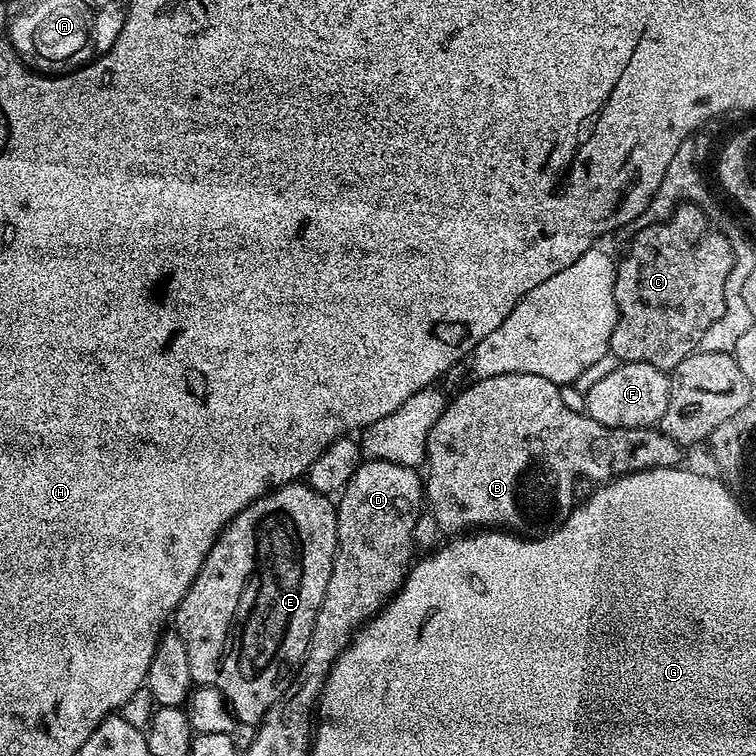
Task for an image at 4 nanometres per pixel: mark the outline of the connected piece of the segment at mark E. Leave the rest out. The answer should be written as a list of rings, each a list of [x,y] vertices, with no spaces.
[[[306,482],[283,484],[280,488],[275,488],[274,491],[258,498],[250,506],[246,506],[246,510],[242,510],[224,527],[224,531],[214,542],[210,554],[206,554],[190,590],[186,590],[182,602],[176,607],[174,630],[180,635],[182,642],[186,642],[186,655],[190,658],[190,674],[193,681],[197,685],[221,692],[237,721],[255,726],[259,725],[268,713],[269,708],[280,699],[280,694],[286,687],[286,681],[293,675],[294,669],[303,664],[304,655],[307,654],[312,641],[316,612],[322,606],[322,598],[326,598],[326,586],[330,586],[330,574],[335,557],[336,504],[327,495],[313,490]]]

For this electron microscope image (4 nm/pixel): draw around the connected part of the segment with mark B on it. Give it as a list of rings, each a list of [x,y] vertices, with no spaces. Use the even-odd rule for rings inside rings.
[[[494,374],[490,378],[476,378],[471,381],[465,392],[460,392],[456,397],[449,399],[444,405],[444,412],[434,422],[434,426],[428,435],[428,455],[426,457],[426,500],[432,503],[431,516],[436,519],[441,533],[468,534],[473,530],[503,530],[515,532],[525,538],[535,538],[547,531],[550,526],[559,526],[567,516],[572,513],[576,496],[576,479],[585,476],[595,482],[607,482],[615,476],[627,476],[629,472],[641,472],[647,468],[675,468],[681,463],[681,445],[671,440],[666,433],[661,432],[659,427],[647,427],[636,429],[614,429],[600,425],[585,414],[583,411],[575,412],[562,402],[560,397],[561,385],[550,382],[538,374]]]

